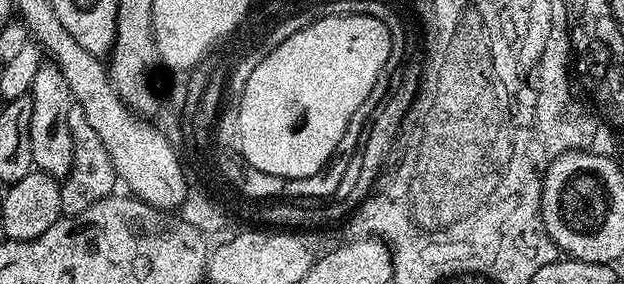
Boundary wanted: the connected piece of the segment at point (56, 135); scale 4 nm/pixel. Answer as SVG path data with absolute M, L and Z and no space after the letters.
M43 63L38 67L32 83L32 114L30 115L30 155L39 172L62 179L70 171L74 159L74 139L70 139L70 111L73 107L72 92L62 79L60 66Z

